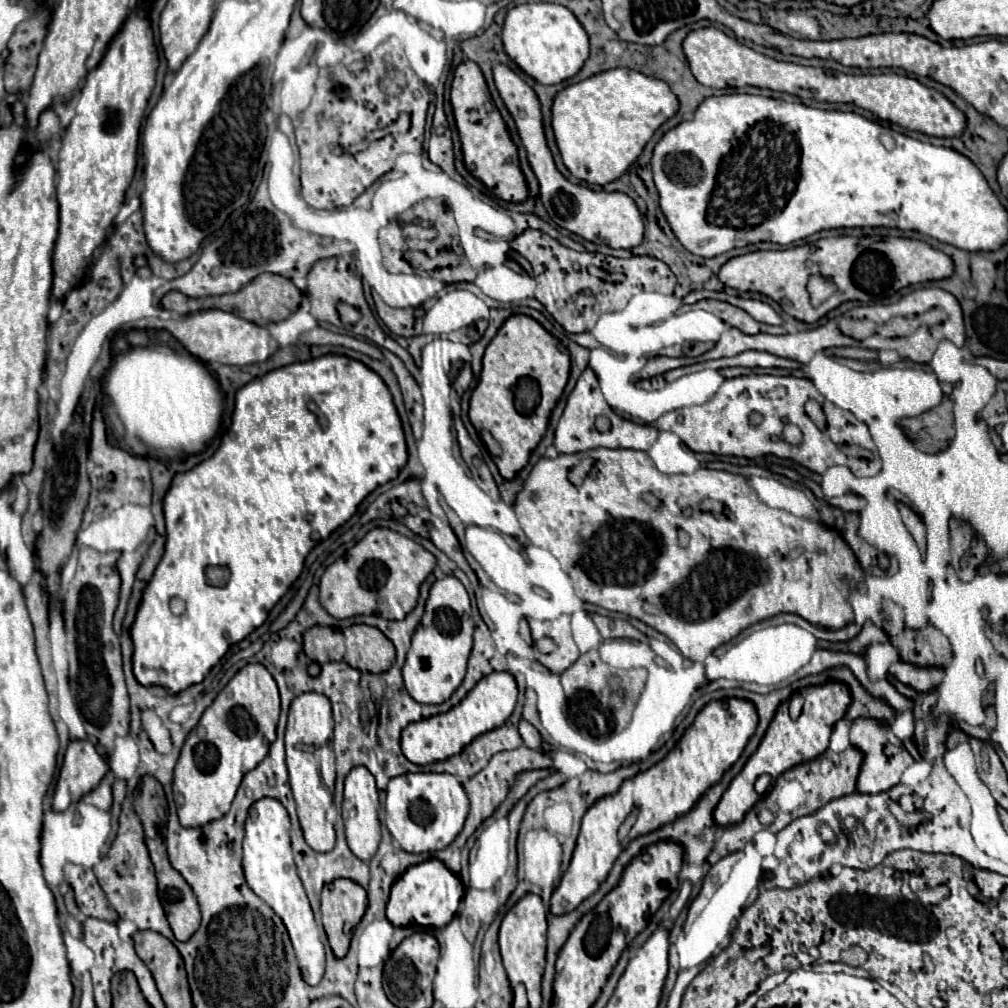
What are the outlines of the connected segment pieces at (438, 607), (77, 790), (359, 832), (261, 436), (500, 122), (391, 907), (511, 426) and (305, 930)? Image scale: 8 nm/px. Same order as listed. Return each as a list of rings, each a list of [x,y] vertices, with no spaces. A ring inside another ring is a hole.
[[[454,576],[436,580],[426,600],[424,616],[412,636],[412,646],[402,668],[408,694],[420,704],[442,704],[462,684],[466,676],[466,662],[472,652],[474,620],[470,598],[462,582]]]
[[[84,740],[70,742],[54,788],[52,810],[64,812],[84,794],[92,792],[106,772],[108,772],[106,756],[102,756],[90,742]]]
[[[352,768],[352,772],[346,776],[344,784],[344,804],[342,804],[342,818],[346,826],[346,840],[354,856],[368,862],[380,844],[380,809],[379,791],[376,790],[374,776],[366,768]]]
[[[320,356],[316,360],[308,362],[296,362],[278,370],[272,370],[260,378],[254,378],[246,386],[242,386],[236,392],[236,406],[232,414],[232,424],[228,432],[222,436],[222,446],[214,452],[212,458],[200,462],[188,472],[180,472],[174,476],[166,496],[164,496],[164,518],[166,518],[166,552],[162,560],[156,566],[156,572],[152,580],[148,582],[136,618],[130,628],[130,638],[134,644],[134,654],[132,654],[132,670],[136,680],[142,686],[162,686],[170,694],[180,694],[182,690],[190,688],[192,684],[198,684],[206,678],[212,666],[218,664],[218,660],[226,654],[226,650],[244,640],[254,628],[262,626],[264,620],[268,618],[268,612],[274,608],[274,604],[288,592],[288,588],[294,584],[294,580],[300,576],[304,558],[308,552],[316,546],[318,540],[328,538],[332,530],[342,526],[346,520],[350,520],[358,510],[358,504],[376,488],[382,486],[390,480],[394,480],[400,472],[400,468],[408,460],[408,450],[406,450],[406,440],[404,440],[404,430],[400,416],[396,412],[396,406],[392,402],[392,394],[382,382],[382,378],[372,372],[368,366],[364,366],[358,360],[352,360],[348,356]],[[208,564],[220,564],[230,568],[230,580],[224,588],[214,588],[208,586],[204,580],[204,568]],[[180,598],[186,602],[186,610],[180,616],[174,616],[170,612],[170,600]]]
[[[464,60],[456,68],[450,100],[452,100],[460,140],[462,140],[464,164],[470,170],[470,174],[474,178],[482,180],[488,186],[488,190],[492,190],[498,198],[502,198],[506,202],[524,202],[528,198],[528,184],[520,170],[518,148],[514,146],[510,134],[508,134],[504,118],[500,116],[498,108],[492,102],[484,74],[476,62]]]
[[[426,860],[408,868],[392,886],[390,900],[386,906],[386,918],[394,926],[412,926],[418,924],[422,928],[442,928],[446,926],[458,912],[460,900],[464,896],[464,886],[454,872],[450,872],[440,860]]]
[[[510,316],[484,352],[480,382],[470,396],[468,418],[476,432],[490,432],[502,448],[502,458],[494,458],[504,480],[512,480],[542,440],[552,408],[562,396],[570,372],[570,356],[558,348],[558,340],[534,318]]]
[[[264,798],[252,804],[245,821],[245,830],[245,880],[254,890],[254,894],[260,896],[282,918],[284,926],[288,928],[302,978],[306,984],[316,986],[324,976],[324,944],[320,938],[322,930],[314,922],[312,908],[308,904],[306,892],[296,874],[296,864],[292,858],[292,848],[290,848],[290,816],[278,800]]]

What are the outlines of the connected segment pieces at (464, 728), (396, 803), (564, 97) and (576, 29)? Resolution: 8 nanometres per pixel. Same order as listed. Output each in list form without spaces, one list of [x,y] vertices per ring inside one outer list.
[[[492,672],[490,676],[480,680],[476,688],[472,688],[472,692],[458,706],[454,706],[446,714],[438,714],[438,716],[420,720],[416,724],[408,724],[402,732],[402,742],[400,742],[402,754],[412,764],[418,764],[418,766],[442,762],[450,756],[460,754],[464,746],[468,746],[474,738],[502,726],[510,718],[516,706],[516,694],[518,690],[516,690],[516,680],[512,678],[512,674]]]
[[[418,772],[396,776],[388,782],[386,826],[394,836],[394,840],[406,852],[420,854],[448,848],[460,834],[460,828],[464,826],[468,812],[470,800],[458,778],[452,774]]]
[[[614,68],[566,86],[552,104],[552,128],[566,168],[588,184],[618,180],[642,154],[652,134],[678,112],[680,102],[664,80]]]
[[[534,2],[512,8],[506,14],[502,40],[506,54],[540,84],[560,84],[576,76],[588,58],[588,32],[584,32],[576,16],[560,4]]]

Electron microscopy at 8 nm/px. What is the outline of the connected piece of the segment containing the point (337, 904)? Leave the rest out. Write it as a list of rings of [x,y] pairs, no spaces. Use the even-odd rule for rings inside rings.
[[[334,880],[332,884],[326,884],[320,894],[320,904],[322,904],[322,923],[328,942],[336,954],[336,958],[344,958],[350,946],[350,938],[344,936],[344,924],[350,922],[352,926],[358,926],[366,912],[366,892],[362,886],[352,884],[352,880]]]

